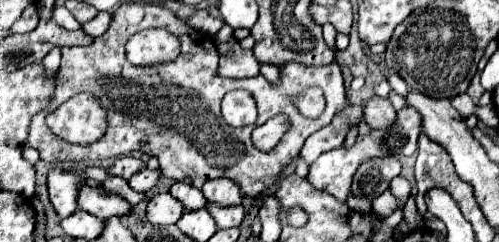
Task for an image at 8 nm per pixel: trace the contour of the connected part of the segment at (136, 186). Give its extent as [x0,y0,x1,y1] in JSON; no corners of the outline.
[128,169,162,191]

